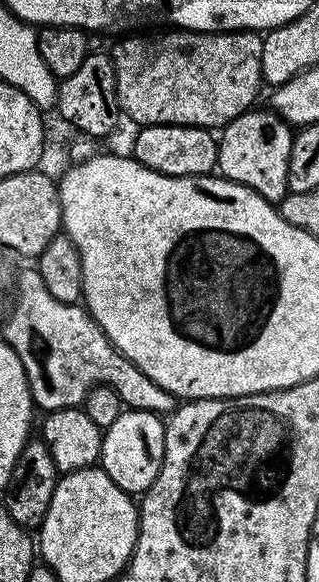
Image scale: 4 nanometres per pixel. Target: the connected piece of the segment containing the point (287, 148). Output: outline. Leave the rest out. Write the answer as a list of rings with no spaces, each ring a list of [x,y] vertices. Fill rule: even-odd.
[[[255,107],[222,126],[218,137],[217,172],[227,181],[256,191],[265,201],[277,203],[286,196],[288,159],[292,155],[295,130],[269,108]]]

